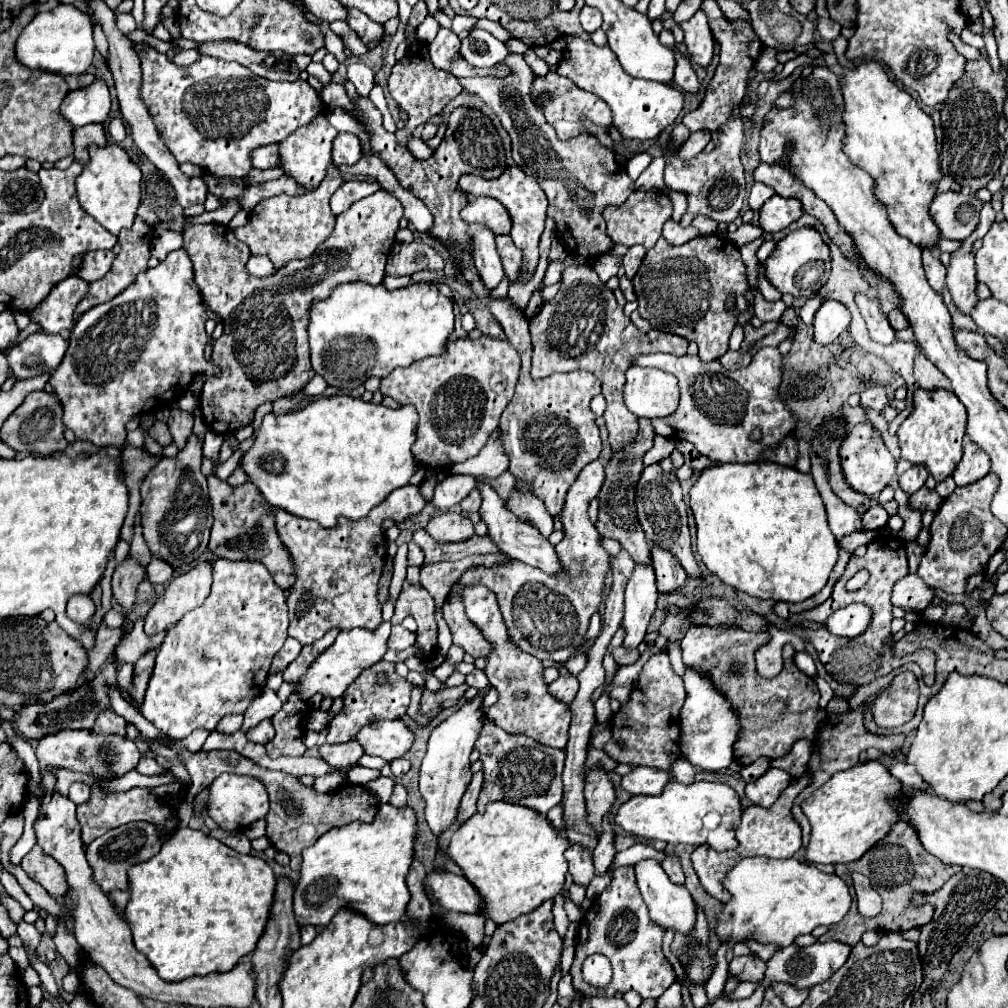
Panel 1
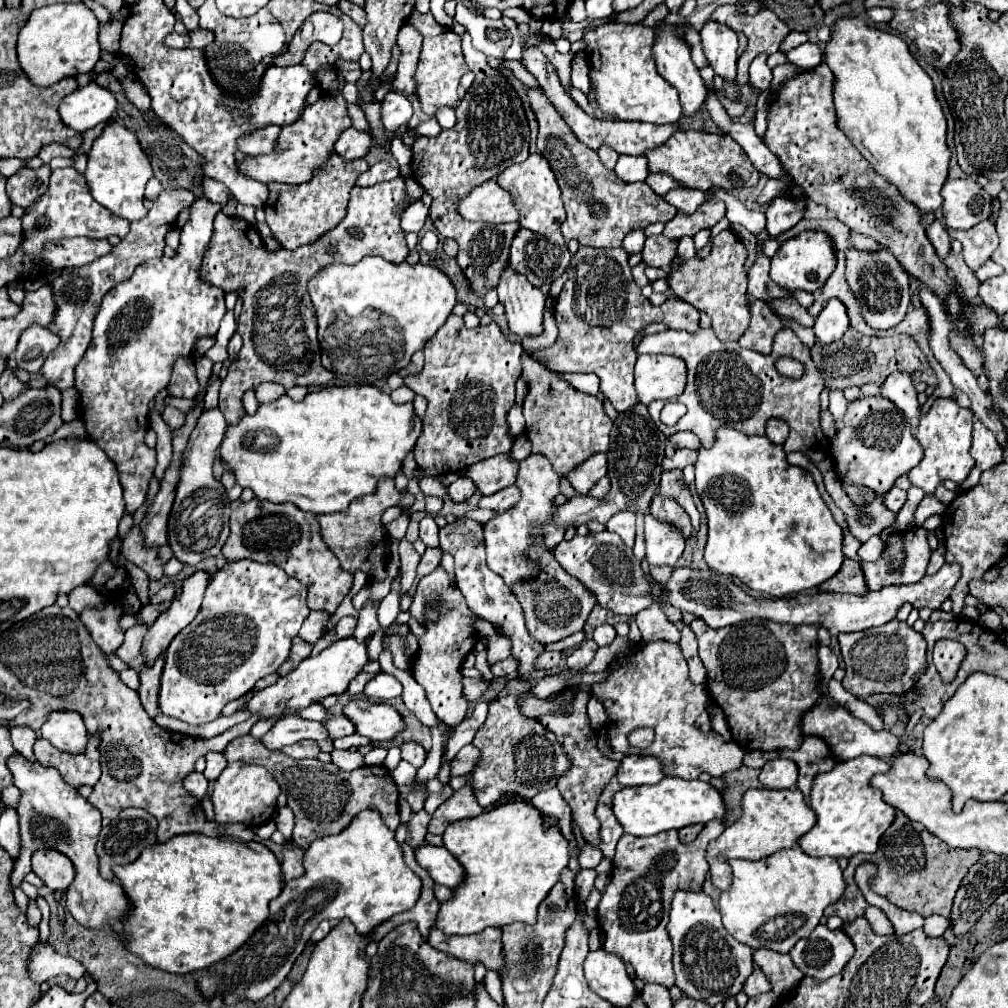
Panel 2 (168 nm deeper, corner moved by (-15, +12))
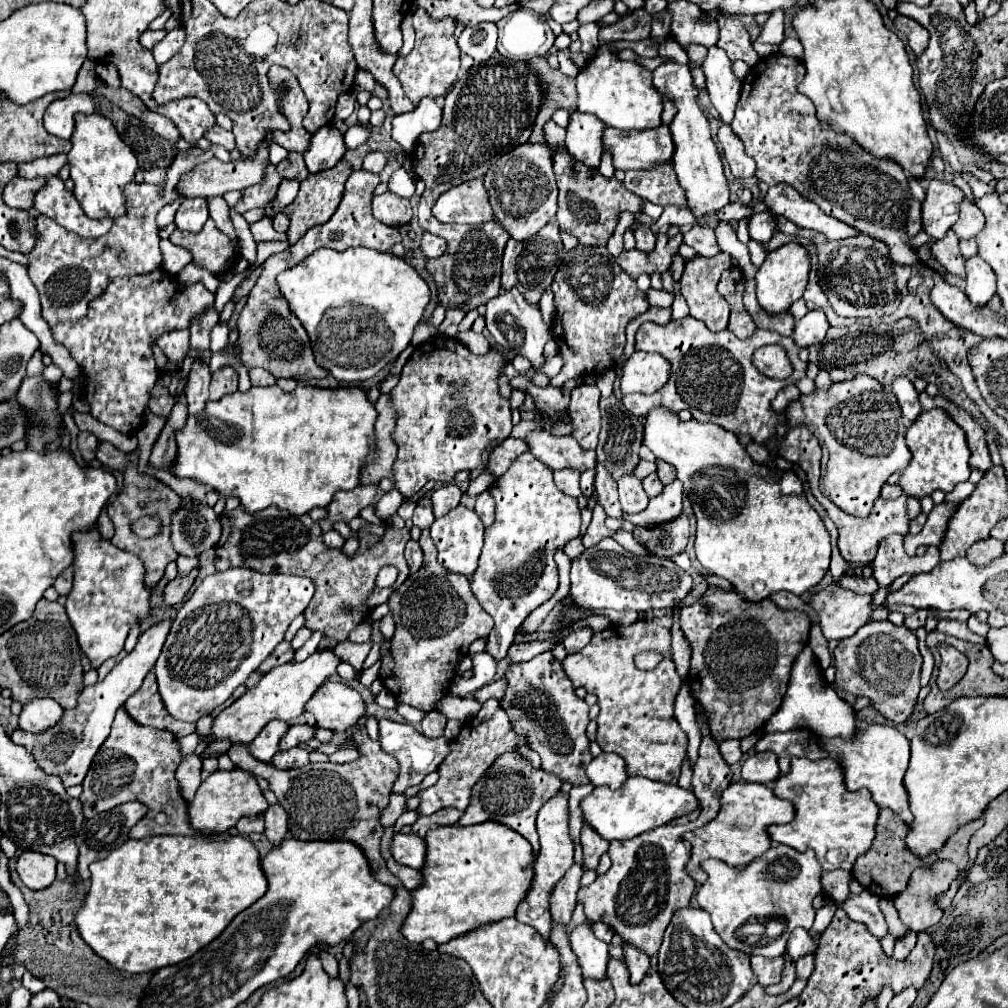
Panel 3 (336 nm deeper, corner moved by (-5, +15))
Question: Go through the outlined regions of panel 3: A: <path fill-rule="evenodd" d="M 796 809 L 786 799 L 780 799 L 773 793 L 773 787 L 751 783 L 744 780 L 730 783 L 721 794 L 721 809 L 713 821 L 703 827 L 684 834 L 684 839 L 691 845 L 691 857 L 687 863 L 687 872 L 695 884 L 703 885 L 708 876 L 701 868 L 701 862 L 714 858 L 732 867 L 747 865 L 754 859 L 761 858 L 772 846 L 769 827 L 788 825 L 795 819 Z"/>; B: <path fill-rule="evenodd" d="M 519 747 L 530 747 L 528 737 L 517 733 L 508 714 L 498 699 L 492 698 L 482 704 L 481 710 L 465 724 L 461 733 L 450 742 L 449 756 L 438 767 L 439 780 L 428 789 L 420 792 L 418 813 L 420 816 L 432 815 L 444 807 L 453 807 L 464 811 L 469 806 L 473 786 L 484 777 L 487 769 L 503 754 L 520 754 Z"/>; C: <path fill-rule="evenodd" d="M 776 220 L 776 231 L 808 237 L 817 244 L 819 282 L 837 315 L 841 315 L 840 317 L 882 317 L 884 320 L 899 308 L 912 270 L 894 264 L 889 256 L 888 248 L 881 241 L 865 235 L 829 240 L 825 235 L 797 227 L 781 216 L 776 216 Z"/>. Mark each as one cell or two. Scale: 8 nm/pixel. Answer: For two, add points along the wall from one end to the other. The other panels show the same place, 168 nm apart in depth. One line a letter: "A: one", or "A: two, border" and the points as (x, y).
A: one
B: one
C: one

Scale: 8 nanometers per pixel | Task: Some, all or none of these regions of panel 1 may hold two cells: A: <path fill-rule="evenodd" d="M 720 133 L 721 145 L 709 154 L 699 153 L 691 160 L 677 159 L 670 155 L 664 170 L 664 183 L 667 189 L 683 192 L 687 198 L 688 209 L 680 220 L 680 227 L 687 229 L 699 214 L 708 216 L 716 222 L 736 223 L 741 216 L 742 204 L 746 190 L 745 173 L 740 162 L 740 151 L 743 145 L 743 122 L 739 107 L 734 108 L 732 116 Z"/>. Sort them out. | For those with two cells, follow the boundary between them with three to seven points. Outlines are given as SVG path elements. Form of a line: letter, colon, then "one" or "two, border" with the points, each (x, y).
A: one

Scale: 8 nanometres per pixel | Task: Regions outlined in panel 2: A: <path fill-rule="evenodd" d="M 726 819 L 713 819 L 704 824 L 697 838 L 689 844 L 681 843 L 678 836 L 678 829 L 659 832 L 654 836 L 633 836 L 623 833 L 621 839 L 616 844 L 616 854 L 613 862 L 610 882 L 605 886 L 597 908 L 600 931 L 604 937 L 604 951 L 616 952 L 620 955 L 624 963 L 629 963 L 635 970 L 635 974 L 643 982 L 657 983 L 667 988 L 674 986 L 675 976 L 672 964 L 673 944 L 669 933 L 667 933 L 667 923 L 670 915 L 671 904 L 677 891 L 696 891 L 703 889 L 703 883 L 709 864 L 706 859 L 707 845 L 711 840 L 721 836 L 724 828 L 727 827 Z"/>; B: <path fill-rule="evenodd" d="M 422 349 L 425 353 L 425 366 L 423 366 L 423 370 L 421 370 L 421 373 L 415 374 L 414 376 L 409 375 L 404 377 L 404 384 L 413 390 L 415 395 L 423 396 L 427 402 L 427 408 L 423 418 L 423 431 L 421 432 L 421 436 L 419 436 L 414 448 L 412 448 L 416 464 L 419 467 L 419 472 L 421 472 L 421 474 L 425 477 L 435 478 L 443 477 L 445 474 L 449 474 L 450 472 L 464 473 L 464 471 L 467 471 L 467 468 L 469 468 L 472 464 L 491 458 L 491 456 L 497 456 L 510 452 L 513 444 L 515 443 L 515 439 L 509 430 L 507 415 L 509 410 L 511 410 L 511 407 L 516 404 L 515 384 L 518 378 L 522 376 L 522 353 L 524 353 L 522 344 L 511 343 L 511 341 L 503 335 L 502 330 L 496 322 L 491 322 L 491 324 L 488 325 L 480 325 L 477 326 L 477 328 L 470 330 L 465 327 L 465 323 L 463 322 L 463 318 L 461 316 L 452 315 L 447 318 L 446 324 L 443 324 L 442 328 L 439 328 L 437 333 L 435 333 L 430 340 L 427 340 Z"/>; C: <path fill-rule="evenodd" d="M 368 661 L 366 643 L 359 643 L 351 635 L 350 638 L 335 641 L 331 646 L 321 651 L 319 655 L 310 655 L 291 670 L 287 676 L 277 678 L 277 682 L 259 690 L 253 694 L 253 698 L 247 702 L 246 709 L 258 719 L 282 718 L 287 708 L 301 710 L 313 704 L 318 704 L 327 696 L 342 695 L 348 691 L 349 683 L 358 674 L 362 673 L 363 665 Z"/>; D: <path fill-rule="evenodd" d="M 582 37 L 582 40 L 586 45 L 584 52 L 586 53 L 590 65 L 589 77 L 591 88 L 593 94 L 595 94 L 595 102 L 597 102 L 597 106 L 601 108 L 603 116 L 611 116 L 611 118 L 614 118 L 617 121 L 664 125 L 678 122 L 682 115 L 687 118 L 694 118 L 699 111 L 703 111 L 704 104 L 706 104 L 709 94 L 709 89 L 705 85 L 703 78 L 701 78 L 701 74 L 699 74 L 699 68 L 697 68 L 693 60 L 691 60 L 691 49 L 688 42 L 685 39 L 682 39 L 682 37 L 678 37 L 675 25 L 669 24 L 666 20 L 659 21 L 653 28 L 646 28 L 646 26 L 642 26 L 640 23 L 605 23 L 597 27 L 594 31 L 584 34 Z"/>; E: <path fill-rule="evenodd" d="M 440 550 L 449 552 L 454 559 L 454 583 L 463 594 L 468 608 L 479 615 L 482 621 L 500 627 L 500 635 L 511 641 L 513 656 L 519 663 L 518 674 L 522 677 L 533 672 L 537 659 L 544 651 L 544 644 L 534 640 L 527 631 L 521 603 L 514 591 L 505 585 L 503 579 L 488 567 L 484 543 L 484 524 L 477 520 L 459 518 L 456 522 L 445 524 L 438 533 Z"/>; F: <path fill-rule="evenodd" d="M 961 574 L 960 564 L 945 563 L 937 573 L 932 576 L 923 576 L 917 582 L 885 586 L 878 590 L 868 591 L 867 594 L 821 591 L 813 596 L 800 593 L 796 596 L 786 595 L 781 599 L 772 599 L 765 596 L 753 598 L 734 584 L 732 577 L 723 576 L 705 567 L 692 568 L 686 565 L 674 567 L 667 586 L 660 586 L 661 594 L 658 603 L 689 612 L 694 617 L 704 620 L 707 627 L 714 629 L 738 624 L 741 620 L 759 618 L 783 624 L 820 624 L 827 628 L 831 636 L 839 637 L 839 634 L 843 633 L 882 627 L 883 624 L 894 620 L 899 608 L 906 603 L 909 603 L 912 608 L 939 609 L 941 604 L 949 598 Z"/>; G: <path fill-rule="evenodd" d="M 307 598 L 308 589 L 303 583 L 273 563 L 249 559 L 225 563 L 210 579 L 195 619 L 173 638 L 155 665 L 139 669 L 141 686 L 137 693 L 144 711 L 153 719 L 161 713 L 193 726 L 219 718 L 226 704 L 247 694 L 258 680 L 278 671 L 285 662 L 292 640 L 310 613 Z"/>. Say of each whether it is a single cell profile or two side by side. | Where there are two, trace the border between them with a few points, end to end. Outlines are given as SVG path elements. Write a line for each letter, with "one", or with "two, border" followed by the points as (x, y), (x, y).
A: one
B: one
C: one
D: two, border (652, 28), (651, 56), (653, 62), (658, 73), (678, 94), (682, 114)
E: one
F: one
G: two, border (163, 656), (164, 663), (160, 675), (157, 699), (160, 712)

